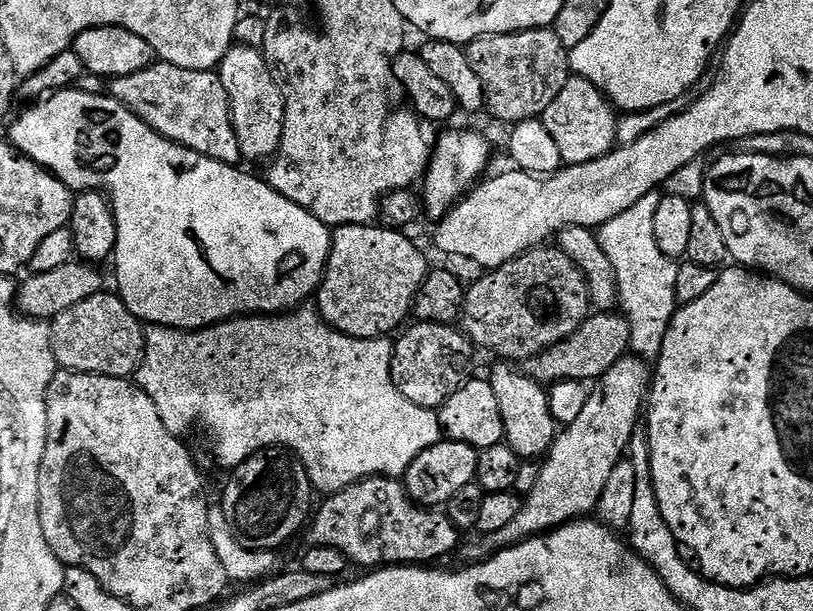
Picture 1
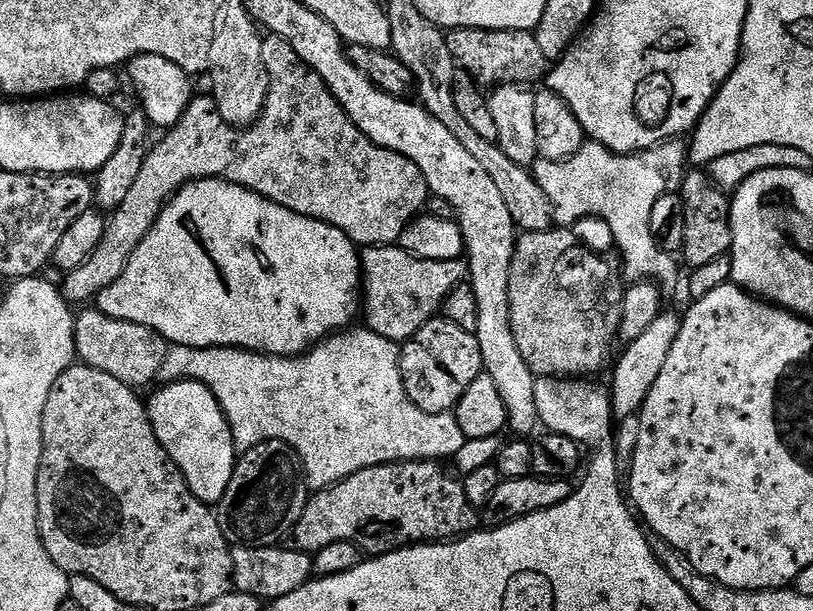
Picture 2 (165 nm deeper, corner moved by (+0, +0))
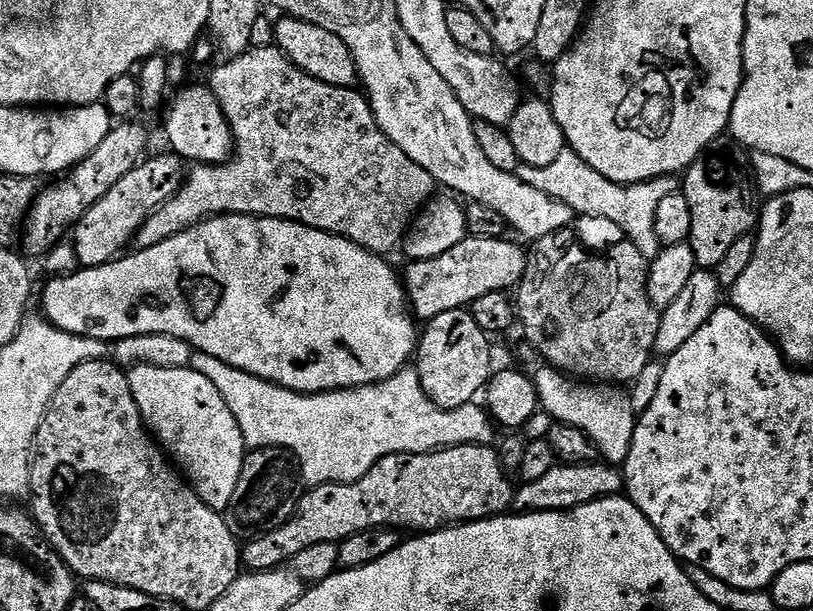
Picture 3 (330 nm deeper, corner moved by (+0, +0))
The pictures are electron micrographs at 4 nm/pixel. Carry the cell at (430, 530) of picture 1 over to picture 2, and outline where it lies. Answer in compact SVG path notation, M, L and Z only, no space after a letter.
M401 460L395 464L379 464L378 466L370 466L366 470L358 470L353 476L346 478L342 482L332 484L328 488L319 489L309 499L306 510L302 510L302 518L298 518L298 522L292 527L290 533L291 547L295 548L297 552L315 554L318 550L322 550L322 546L331 546L333 542L354 542L359 546L361 552L378 557L384 556L388 552L396 552L399 548L411 548L414 544L435 544L469 536L470 533L477 531L481 527L481 513L470 502L470 498L466 498L463 479L451 471L448 473L443 468L444 466L443 463L435 460Z

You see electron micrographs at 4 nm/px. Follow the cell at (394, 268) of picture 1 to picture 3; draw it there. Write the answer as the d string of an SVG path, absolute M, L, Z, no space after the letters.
M465 235L463 238L457 239L455 246L449 252L438 254L438 258L411 261L407 265L409 268L402 272L402 283L405 292L408 293L408 303L415 319L427 322L438 318L438 314L446 314L446 310L468 308L478 298L483 298L485 294L515 289L524 276L527 261L525 249L511 244L508 238L495 240L494 238Z

